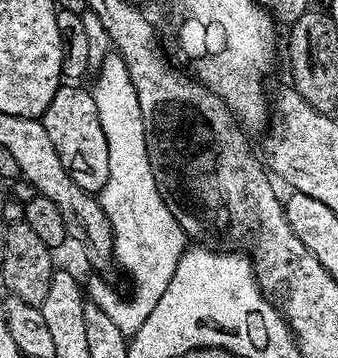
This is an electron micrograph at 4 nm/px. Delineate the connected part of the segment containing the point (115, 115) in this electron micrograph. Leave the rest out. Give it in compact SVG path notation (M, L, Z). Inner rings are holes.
M111 51L99 63L94 76L95 88L90 89L90 94L93 102L97 102L97 114L101 118L101 130L105 130L105 142L109 142L109 182L105 192L115 200L131 200L131 204L107 202L103 204L103 209L115 239L114 263L119 263L127 271L135 293L131 300L122 300L105 281L95 280L91 288L89 284L89 300L101 306L101 310L109 314L113 326L130 338L137 330L141 330L153 306L157 306L161 294L165 294L177 270L177 262L188 247L189 237L177 218L173 218L169 206L165 206L159 193L159 183L153 178L137 90L133 90L133 78L129 78L129 70L119 53Z

